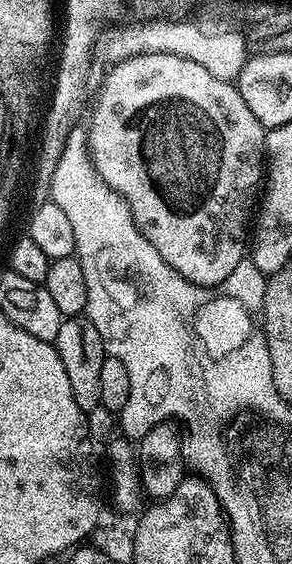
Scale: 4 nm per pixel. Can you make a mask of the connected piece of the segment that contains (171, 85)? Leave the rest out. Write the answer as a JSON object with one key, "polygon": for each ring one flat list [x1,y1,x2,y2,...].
{"polygon":[[137,52,126,58,129,59,119,63,109,75,106,73,100,83,99,93,95,98,97,107,89,118,89,161,97,169,97,176,113,189,113,193,121,197,121,201,129,205,129,213,135,220,138,231,144,236,145,241,150,242,153,249,159,252,162,263,168,266,172,273,183,276,185,281,192,282,197,288,220,287,232,279,235,268,242,265,247,258,251,219,254,217,255,203,263,186,263,167,267,162,266,127,262,126,259,120,255,120,255,112,247,108,247,103,244,102,243,96,239,96,233,82,219,80,217,74,207,72,207,68,203,68,203,64,195,64,193,58,184,58,168,52]]}

